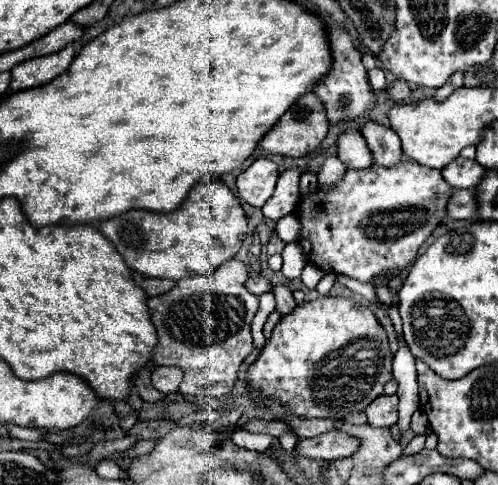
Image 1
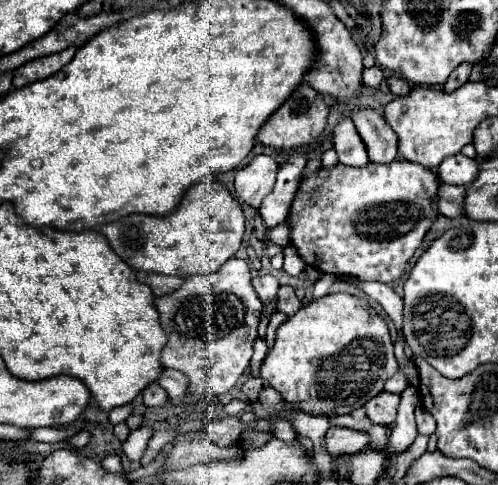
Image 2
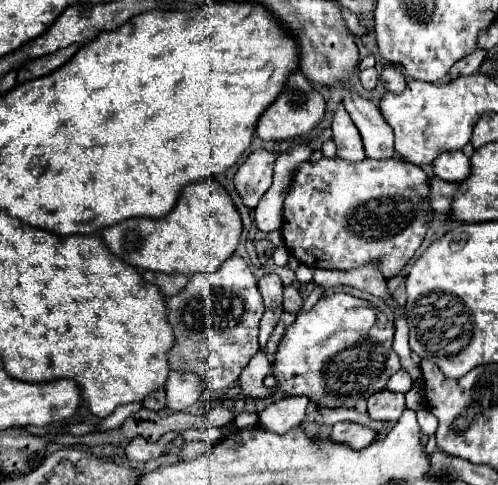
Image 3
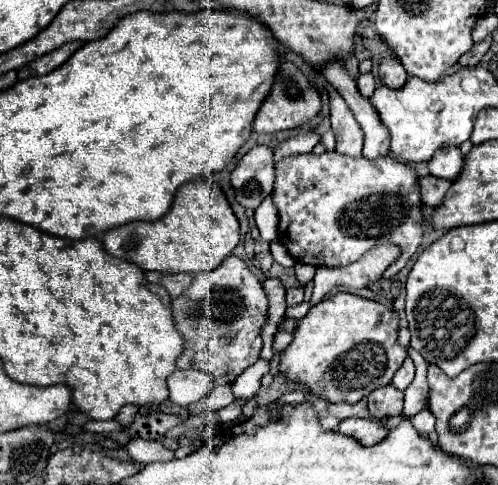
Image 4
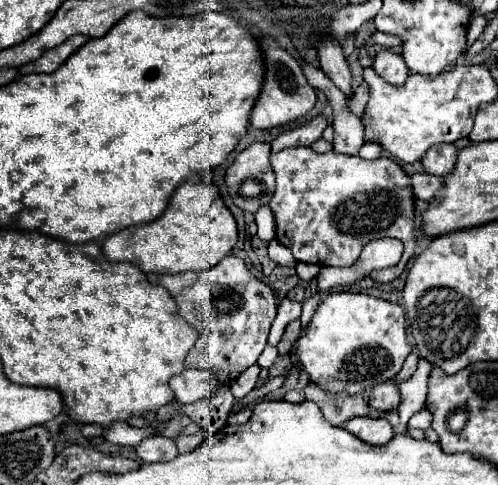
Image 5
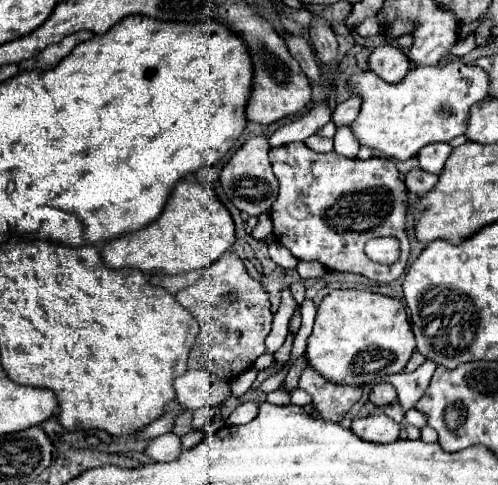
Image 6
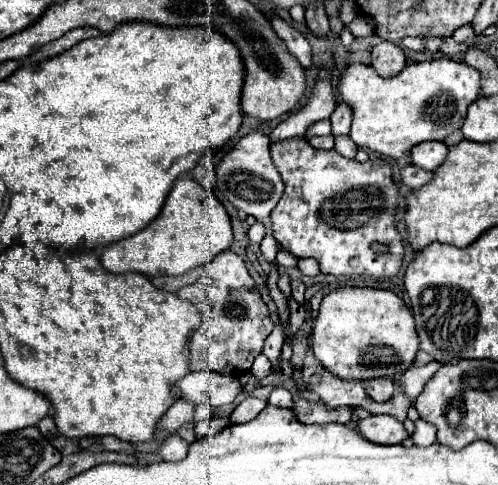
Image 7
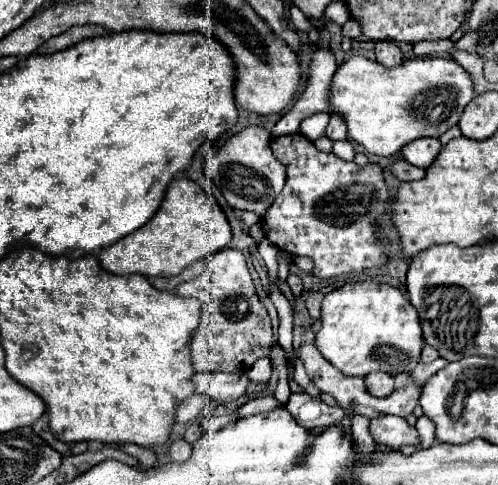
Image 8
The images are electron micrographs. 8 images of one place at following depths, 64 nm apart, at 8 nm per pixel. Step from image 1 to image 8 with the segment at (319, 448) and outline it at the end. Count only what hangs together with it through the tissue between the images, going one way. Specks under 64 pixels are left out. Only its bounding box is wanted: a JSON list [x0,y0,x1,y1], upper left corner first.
[370,416,418,448]

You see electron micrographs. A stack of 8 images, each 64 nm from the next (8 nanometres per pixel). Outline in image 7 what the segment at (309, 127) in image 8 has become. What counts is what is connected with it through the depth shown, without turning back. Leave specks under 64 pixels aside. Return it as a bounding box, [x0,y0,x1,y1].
[308,120,332,138]

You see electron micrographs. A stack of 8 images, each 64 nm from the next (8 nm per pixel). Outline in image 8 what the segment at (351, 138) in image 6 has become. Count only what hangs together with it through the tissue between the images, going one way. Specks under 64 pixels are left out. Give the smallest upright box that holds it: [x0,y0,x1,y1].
[332,140,356,160]

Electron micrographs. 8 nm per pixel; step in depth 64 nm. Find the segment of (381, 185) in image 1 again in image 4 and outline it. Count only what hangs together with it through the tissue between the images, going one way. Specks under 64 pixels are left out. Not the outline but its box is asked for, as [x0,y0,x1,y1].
[274,152,422,278]

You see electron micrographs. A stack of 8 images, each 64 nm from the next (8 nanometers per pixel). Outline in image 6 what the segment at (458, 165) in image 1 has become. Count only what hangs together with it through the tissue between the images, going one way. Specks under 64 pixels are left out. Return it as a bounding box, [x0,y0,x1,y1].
[418,144,452,174]

